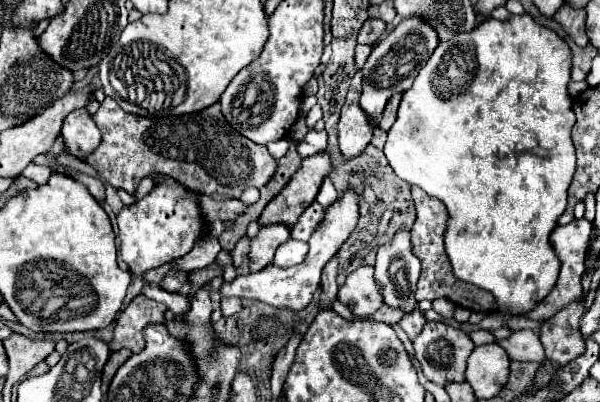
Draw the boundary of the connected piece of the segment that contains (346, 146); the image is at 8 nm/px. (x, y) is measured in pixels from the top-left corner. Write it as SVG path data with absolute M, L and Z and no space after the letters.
M357 70L357 74L351 80L347 100L341 108L341 118L339 118L339 148L345 158L359 156L363 148L371 142L373 136L373 124L367 112L363 112L359 104L361 96L361 82L363 82L363 72Z

